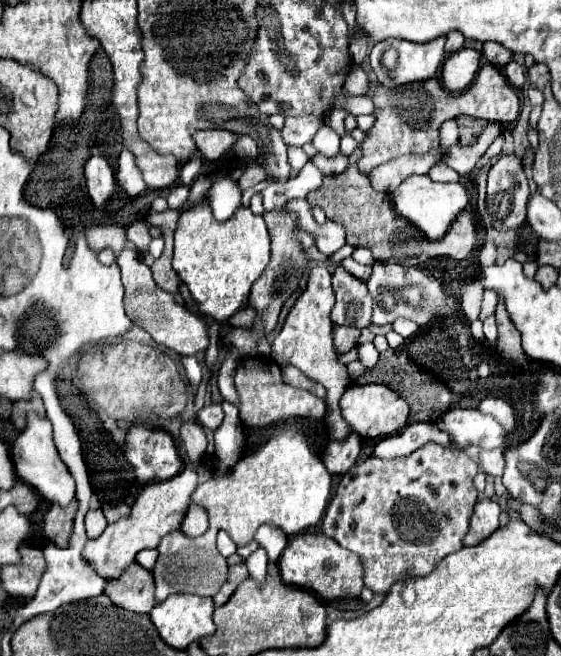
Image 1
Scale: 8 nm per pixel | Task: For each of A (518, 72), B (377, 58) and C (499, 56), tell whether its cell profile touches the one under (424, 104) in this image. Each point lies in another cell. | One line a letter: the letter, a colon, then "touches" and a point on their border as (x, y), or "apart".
A: touches (508, 80)
B: touches (405, 84)
C: touches (495, 66)

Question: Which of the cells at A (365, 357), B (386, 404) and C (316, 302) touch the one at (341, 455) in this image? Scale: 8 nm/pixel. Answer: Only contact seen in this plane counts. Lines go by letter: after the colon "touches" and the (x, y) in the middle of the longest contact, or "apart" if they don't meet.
A: apart
B: touches (358, 433)
C: touches (340, 439)

